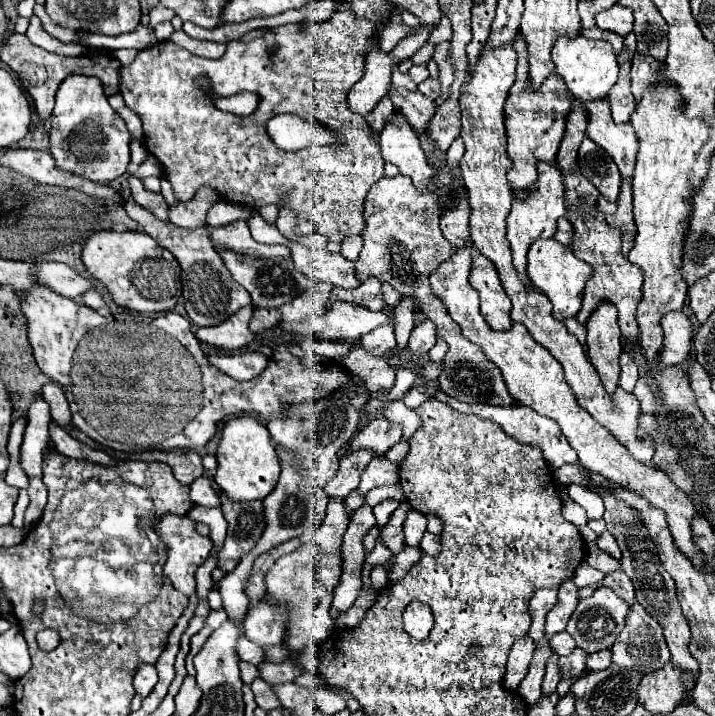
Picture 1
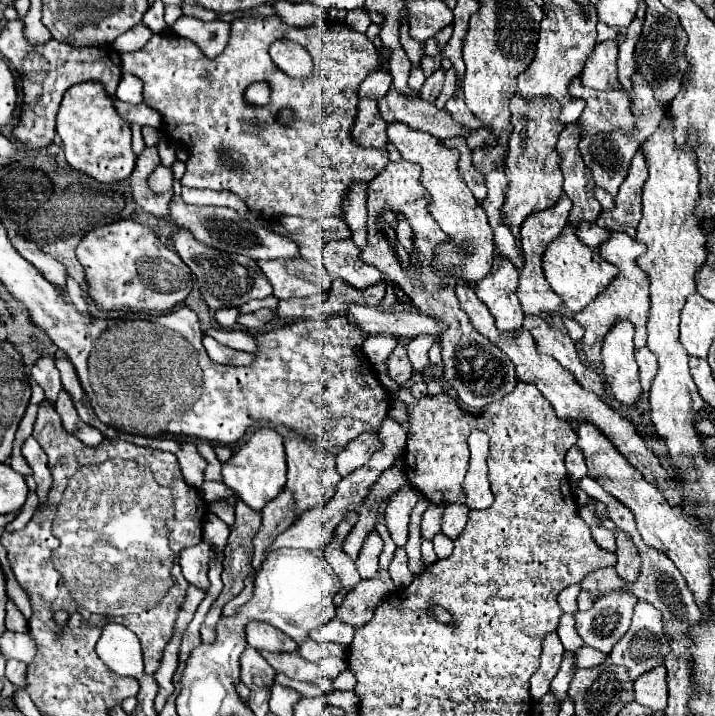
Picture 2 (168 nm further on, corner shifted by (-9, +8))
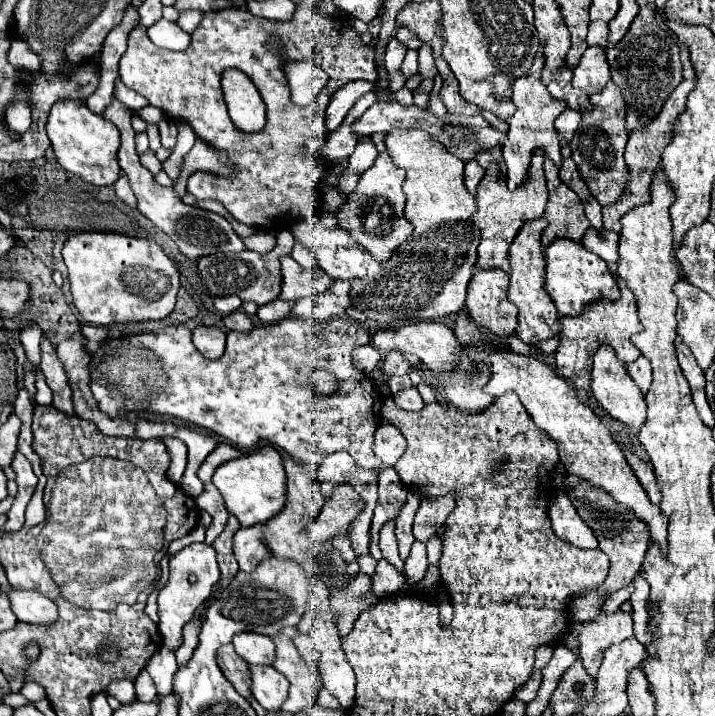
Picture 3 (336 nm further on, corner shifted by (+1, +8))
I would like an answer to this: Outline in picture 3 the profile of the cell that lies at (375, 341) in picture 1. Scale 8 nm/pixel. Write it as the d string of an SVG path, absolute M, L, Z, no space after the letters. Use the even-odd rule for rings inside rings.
M363 344L353 350L353 364L359 370L365 370L367 374L371 374L379 366L379 360L381 360L381 356L373 344Z

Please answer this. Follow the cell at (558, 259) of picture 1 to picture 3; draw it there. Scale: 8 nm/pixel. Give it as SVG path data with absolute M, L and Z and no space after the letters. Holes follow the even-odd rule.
M557 238L545 248L545 290L555 302L561 316L579 316L583 306L599 298L619 298L617 282L609 270L609 264L599 256L587 252L579 242L569 238Z

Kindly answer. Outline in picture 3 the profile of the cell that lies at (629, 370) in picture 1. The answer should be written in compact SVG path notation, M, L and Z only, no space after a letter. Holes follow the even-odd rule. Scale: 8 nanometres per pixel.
M639 356L635 362L627 364L627 372L635 380L635 384L641 388L641 392L649 390L649 384L651 384L651 366L649 366L649 360L645 356Z

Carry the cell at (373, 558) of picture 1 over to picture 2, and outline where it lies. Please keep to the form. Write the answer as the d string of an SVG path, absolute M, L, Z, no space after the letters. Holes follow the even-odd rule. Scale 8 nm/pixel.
M407 484L391 495L387 506L387 528L391 532L393 542L401 548L407 544L407 530L409 530L409 514L417 502L420 493Z

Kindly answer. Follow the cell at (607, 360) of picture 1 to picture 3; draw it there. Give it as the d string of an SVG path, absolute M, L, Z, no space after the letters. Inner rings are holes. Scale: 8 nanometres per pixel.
M603 344L601 350L595 352L593 372L591 372L591 388L599 404L619 422L639 428L645 422L645 398L643 392L635 386L631 376L627 374L627 368L623 362L617 360L617 354L609 348L609 344Z

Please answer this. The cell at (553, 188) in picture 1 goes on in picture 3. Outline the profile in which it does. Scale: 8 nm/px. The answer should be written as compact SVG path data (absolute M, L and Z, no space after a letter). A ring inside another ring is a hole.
M537 218L529 220L521 226L521 230L515 236L515 242L509 250L509 262L511 262L511 274L509 274L509 300L519 308L519 324L517 324L517 336L525 344L537 344L549 336L555 336L561 332L559 314L553 306L553 300L545 294L543 288L543 276L545 276L545 256L543 256L543 244L541 244L541 232L545 230L547 220Z

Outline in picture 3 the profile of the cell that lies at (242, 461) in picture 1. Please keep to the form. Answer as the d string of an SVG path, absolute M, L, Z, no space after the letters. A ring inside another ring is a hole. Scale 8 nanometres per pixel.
M263 446L257 452L221 464L213 474L213 484L225 498L227 510L239 518L241 526L267 522L285 502L285 470L273 446Z

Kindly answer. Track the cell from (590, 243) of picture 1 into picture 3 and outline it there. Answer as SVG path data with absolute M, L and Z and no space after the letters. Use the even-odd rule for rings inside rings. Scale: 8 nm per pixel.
M615 274L615 278L617 278L619 290L621 290L619 300L609 302L607 298L603 298L603 300L587 304L583 308L581 316L561 318L563 330L561 330L561 344L555 350L555 366L557 366L557 372L561 372L563 378L569 378L575 388L587 388L589 386L593 354L605 342L617 352L617 358L625 364L629 364L641 356L641 352L631 342L631 336L641 332L641 322L639 322L635 298L633 298L627 282L619 274Z

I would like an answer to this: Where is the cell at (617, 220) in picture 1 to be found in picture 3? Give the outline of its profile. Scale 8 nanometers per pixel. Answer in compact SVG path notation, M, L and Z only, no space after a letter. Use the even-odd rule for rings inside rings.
M681 44L681 62L685 66L685 78L681 82L681 86L677 86L677 90L673 90L673 94L665 100L661 112L641 130L633 130L633 134L629 136L629 142L627 142L627 148L625 148L625 164L629 168L629 182L623 190L623 194L619 196L617 202L609 204L603 208L603 228L605 230L613 230L613 232L619 232L619 220L623 214L627 214L633 206L637 204L645 204L649 200L649 182L651 182L651 176L653 176L653 170L657 168L659 160L661 160L661 152L663 148L669 144L669 138L671 138L671 130L673 130L673 122L677 120L677 116L685 110L685 102L687 102L687 94L693 90L693 84L695 84L695 78L693 78L693 66L689 62L689 54L685 50L685 46Z

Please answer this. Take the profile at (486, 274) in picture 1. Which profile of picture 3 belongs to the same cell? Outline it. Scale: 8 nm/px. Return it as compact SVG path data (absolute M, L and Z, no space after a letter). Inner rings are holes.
M495 268L477 270L467 288L469 316L495 336L509 336L517 326L517 306L507 300L507 284L507 274Z

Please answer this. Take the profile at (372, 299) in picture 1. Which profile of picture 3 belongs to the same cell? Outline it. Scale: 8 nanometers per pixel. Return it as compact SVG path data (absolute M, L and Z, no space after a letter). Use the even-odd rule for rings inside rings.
M335 280L333 286L329 286L329 290L325 290L323 294L309 298L309 300L295 302L293 316L313 318L313 320L323 322L323 320L331 320L331 318L343 318L349 306L351 306L349 284Z

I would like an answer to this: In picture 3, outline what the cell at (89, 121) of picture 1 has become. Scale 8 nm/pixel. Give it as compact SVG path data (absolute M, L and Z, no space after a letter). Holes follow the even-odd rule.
M63 98L61 102L55 102L47 120L47 136L51 140L57 162L67 172L95 186L109 186L119 178L119 130L109 120L93 114L83 100Z

